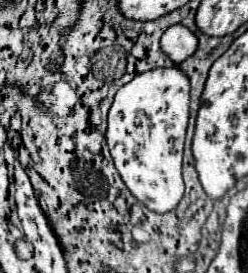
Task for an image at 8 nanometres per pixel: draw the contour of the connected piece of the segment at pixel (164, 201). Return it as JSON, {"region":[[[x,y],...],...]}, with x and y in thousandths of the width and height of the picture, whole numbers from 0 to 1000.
{"region":[[[637,245],[484,319],[435,407],[427,516],[524,707],[621,780],[718,758],[742,714],[734,546],[766,399],[766,289],[726,245]]]}

